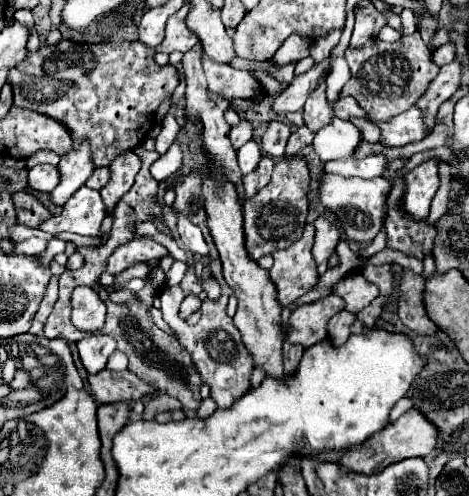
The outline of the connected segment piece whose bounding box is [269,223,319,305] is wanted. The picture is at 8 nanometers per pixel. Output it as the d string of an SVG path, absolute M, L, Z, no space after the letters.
M309 223L297 243L273 253L275 263L269 269L269 275L277 285L277 299L281 305L293 305L319 281L317 265L311 257L313 233L315 227Z

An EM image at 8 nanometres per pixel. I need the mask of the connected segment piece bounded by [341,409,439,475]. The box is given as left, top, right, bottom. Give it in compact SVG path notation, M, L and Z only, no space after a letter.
M409 409L405 415L401 415L395 423L387 425L385 429L377 431L377 435L373 435L371 439L367 439L365 443L349 449L349 453L341 459L341 465L353 471L361 471L365 475L373 475L379 473L381 469L385 469L389 463L397 463L399 459L407 459L407 457L427 457L435 451L439 443L439 431L435 427L435 423L431 423L423 411L417 409Z

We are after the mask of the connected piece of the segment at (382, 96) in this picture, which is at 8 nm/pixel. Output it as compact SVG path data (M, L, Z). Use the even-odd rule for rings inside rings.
M419 31L403 35L397 43L383 43L373 37L359 49L347 49L345 59L351 69L351 79L341 89L339 97L353 95L359 107L365 109L373 121L389 121L415 105L439 71L439 67L433 65Z

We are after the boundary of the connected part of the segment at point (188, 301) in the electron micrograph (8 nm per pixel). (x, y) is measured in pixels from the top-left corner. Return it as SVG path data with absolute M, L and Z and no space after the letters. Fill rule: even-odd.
M189 295L189 297L185 297L185 299L183 299L183 303L181 303L179 317L181 317L181 319L187 319L187 317L189 317L191 313L195 313L199 307L201 307L201 301L199 301L199 297L195 297L195 295Z

